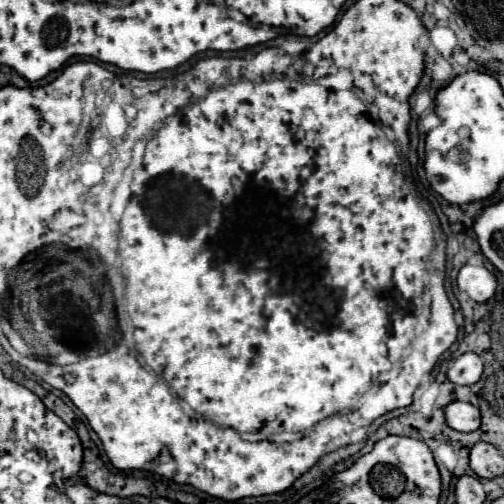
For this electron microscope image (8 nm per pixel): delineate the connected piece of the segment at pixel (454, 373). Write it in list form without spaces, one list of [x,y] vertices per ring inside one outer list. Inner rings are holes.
[[[464,353],[448,369],[448,379],[456,385],[474,385],[484,371],[484,361],[476,353]]]

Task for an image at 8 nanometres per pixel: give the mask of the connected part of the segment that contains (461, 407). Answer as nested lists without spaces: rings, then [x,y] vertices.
[[[452,401],[450,405],[444,407],[446,421],[452,429],[462,431],[462,433],[472,433],[480,427],[480,411],[472,403],[464,401]]]

